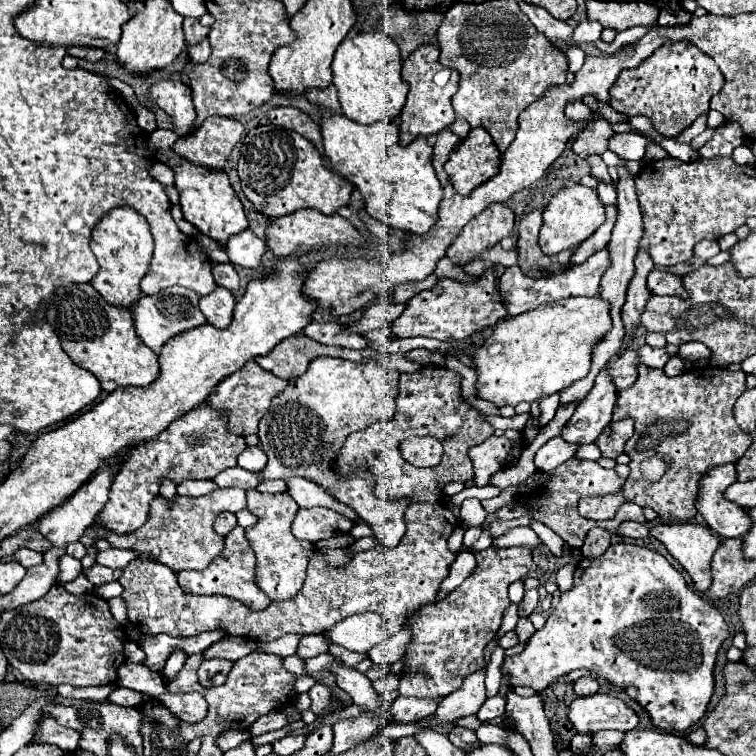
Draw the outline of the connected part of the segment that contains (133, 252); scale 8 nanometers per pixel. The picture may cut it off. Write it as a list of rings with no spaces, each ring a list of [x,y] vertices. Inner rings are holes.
[[[114,208],[106,212],[92,230],[92,252],[100,264],[98,274],[92,278],[92,286],[114,306],[130,308],[140,298],[140,280],[148,272],[148,264],[154,250],[154,240],[148,222],[132,208]]]

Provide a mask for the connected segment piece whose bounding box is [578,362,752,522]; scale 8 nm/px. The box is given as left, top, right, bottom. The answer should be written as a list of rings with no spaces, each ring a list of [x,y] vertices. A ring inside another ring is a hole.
[[[640,362],[636,384],[622,390],[616,398],[612,420],[634,420],[634,434],[626,442],[624,452],[630,456],[630,478],[622,488],[622,496],[585,497],[578,504],[578,512],[592,520],[612,519],[622,500],[650,506],[660,518],[668,522],[686,522],[696,516],[696,494],[700,478],[712,468],[736,462],[752,444],[752,434],[744,432],[732,414],[736,400],[746,390],[746,374],[726,368],[706,366],[702,370],[686,370],[680,376],[666,376],[660,368],[650,368]],[[650,456],[660,456],[668,462],[668,504],[660,504],[660,480],[648,482],[640,474],[640,462]]]

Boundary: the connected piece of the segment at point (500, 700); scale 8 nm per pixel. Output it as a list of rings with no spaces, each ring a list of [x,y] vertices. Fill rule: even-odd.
[[[502,676],[500,680],[500,692],[492,698],[486,698],[486,702],[482,704],[482,708],[478,710],[478,720],[494,720],[498,716],[504,714],[506,708],[506,696],[510,692],[510,680],[506,676]]]

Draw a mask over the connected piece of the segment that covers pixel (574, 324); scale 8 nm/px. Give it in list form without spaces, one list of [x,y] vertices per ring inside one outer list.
[[[562,298],[558,302],[540,306],[520,316],[508,316],[494,326],[494,334],[482,346],[474,348],[472,362],[476,370],[476,398],[488,400],[498,408],[516,406],[520,402],[542,400],[568,388],[572,382],[584,378],[590,370],[592,346],[610,330],[612,320],[608,316],[608,302],[596,298]]]

